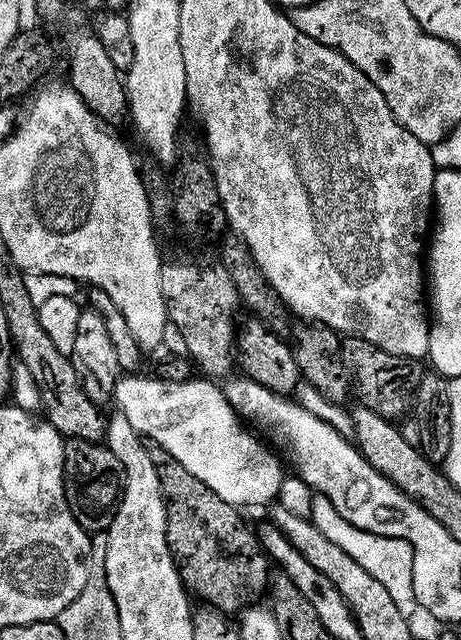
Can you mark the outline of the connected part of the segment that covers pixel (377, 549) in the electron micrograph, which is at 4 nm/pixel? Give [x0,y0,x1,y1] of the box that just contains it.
[309,494,418,615]

